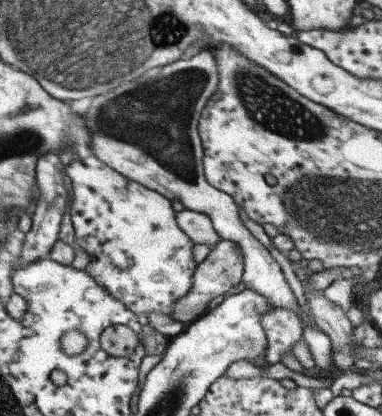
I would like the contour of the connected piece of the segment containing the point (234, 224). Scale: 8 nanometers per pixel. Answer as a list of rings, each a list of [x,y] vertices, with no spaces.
[[[203,48],[203,51],[199,49],[197,52],[161,67],[159,73],[153,77],[153,81],[149,83],[149,95],[147,95],[147,81],[143,85],[143,79],[141,79],[141,83],[137,83],[135,89],[131,87],[125,93],[123,93],[125,85],[121,85],[121,87],[115,87],[115,89],[107,91],[107,93],[97,94],[97,97],[92,97],[87,111],[82,114],[85,129],[89,134],[91,155],[117,171],[117,173],[122,174],[123,177],[136,181],[147,189],[155,190],[169,201],[177,199],[184,209],[207,215],[218,237],[221,240],[234,241],[241,250],[244,266],[240,281],[243,283],[243,287],[261,294],[273,308],[287,308],[296,311],[301,329],[305,327],[301,317],[307,317],[305,325],[315,327],[315,331],[319,331],[317,323],[313,322],[307,308],[300,309],[296,304],[295,297],[289,290],[289,286],[287,286],[275,259],[271,257],[267,249],[257,239],[253,238],[253,235],[239,220],[238,207],[232,197],[228,193],[215,189],[205,181],[202,169],[202,149],[197,126],[201,108],[215,91],[217,80],[217,66],[212,48],[209,50]]]

